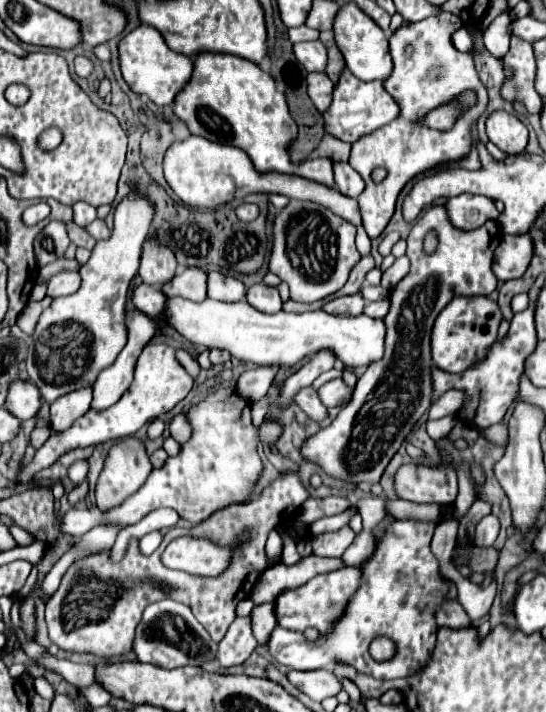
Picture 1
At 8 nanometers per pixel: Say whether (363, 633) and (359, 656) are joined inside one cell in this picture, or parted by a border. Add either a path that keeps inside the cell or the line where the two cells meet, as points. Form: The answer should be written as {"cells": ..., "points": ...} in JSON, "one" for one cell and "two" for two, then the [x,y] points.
{"cells":"one","points":[[361,650]]}

